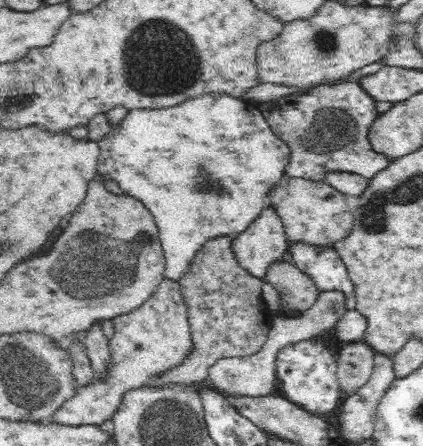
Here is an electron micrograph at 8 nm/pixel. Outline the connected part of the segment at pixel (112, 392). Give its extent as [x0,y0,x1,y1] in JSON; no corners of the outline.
[51,277,197,426]

